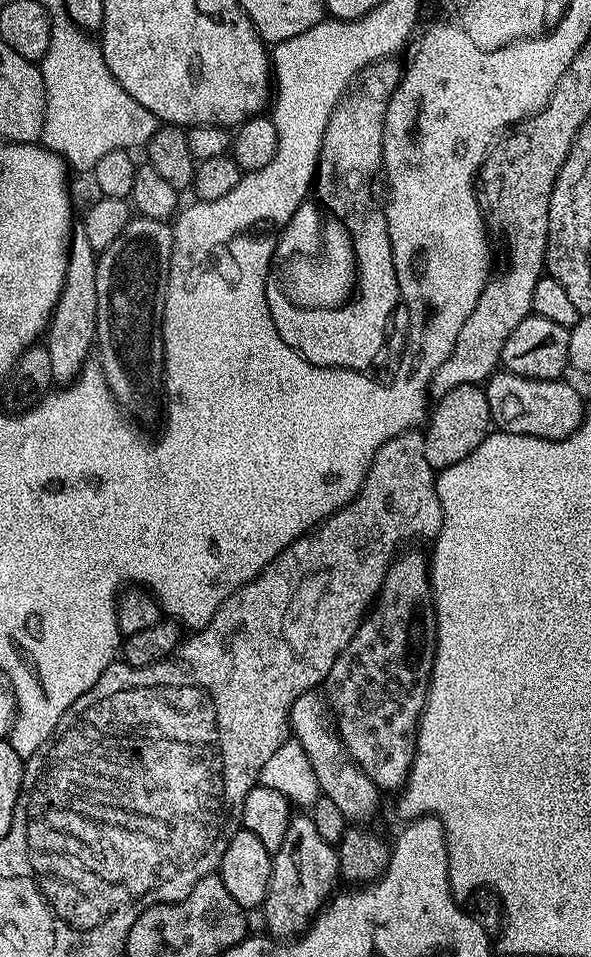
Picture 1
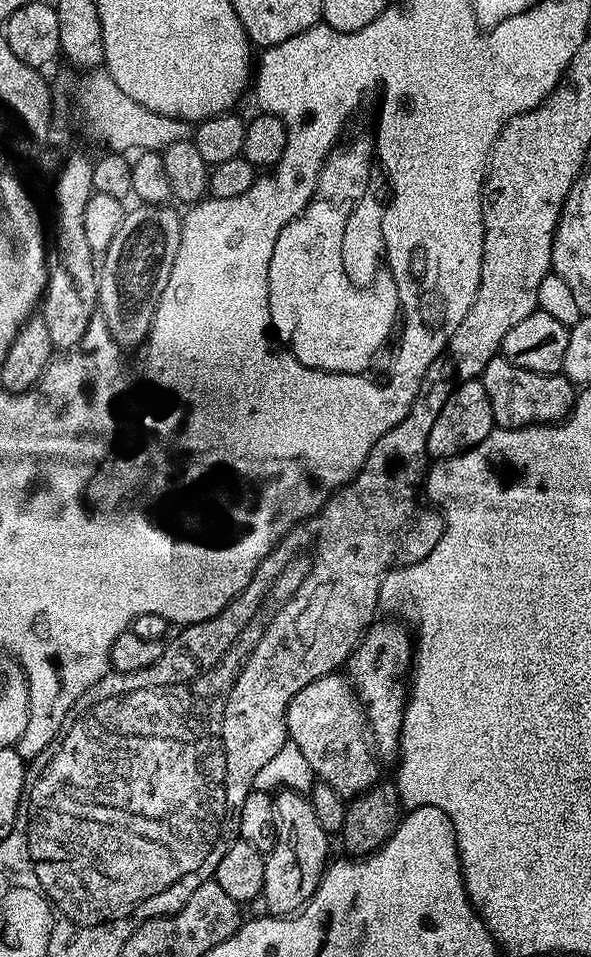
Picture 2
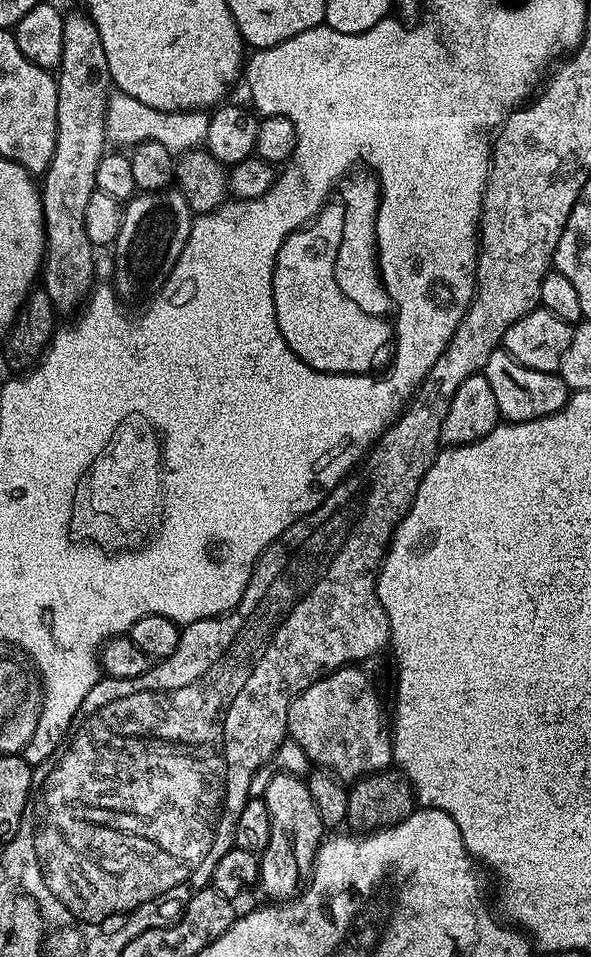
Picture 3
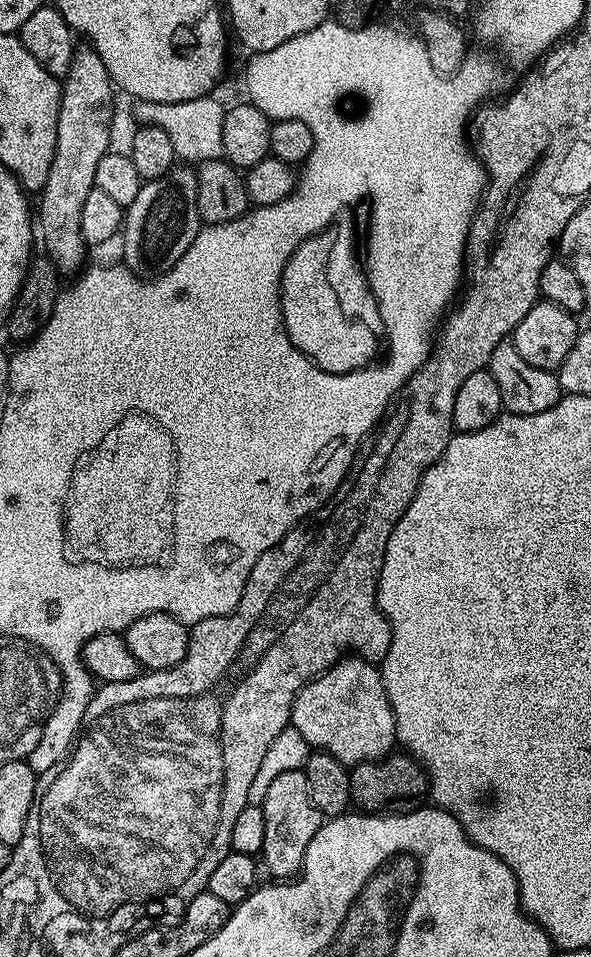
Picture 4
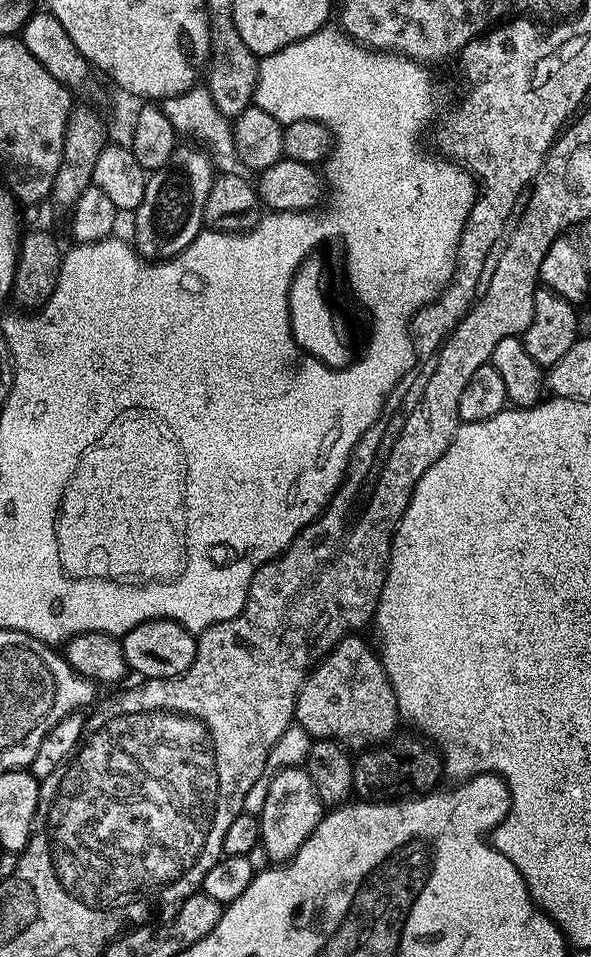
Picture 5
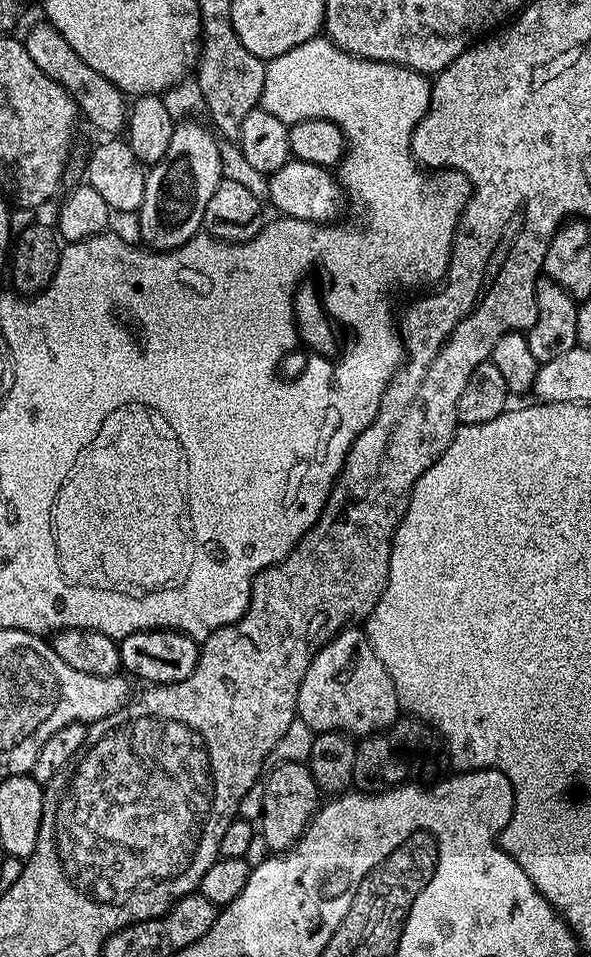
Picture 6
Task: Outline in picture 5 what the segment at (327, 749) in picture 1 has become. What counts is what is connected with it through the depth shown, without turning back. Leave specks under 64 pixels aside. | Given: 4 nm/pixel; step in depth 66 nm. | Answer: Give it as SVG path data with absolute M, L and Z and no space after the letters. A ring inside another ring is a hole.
M353 634L351 636L345 636L327 657L320 661L311 672L308 673L308 678L305 680L299 692L296 693L296 715L294 717L295 723L301 724L305 730L310 733L312 737L317 740L334 740L337 744L344 745L349 750L371 750L377 746L383 745L385 742L391 741L392 736L396 732L396 724L398 725L398 713L396 710L396 699L394 698L394 690L390 686L388 681L388 675L384 669L384 661L379 655L376 656L372 653L372 648L364 640L359 640L359 635Z

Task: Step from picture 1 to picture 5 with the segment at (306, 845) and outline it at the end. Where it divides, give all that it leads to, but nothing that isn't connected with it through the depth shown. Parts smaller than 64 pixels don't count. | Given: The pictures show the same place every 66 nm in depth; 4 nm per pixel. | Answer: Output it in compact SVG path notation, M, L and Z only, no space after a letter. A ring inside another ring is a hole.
M307 767L283 768L270 782L270 794L266 794L266 802L258 814L262 852L264 848L272 862L291 860L325 814L325 805L316 797Z

